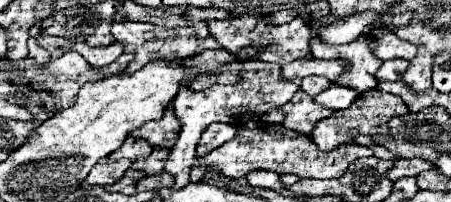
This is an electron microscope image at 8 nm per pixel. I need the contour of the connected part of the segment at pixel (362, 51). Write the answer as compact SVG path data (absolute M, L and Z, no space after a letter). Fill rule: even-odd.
M360 35L356 41L348 45L328 45L328 43L322 43L320 37L312 37L310 51L318 59L350 59L354 69L350 69L350 75L346 75L342 85L352 87L358 93L374 89L378 85L374 73L382 65L382 59L378 59L370 51L366 35Z

